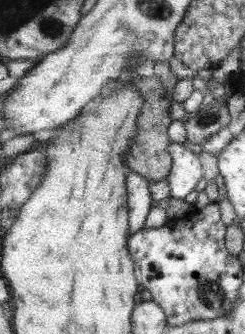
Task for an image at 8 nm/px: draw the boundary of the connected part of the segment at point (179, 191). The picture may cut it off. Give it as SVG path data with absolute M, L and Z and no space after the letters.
M175 142L168 144L168 152L172 157L172 166L165 177L169 187L169 197L185 198L201 178L199 158L183 145Z

